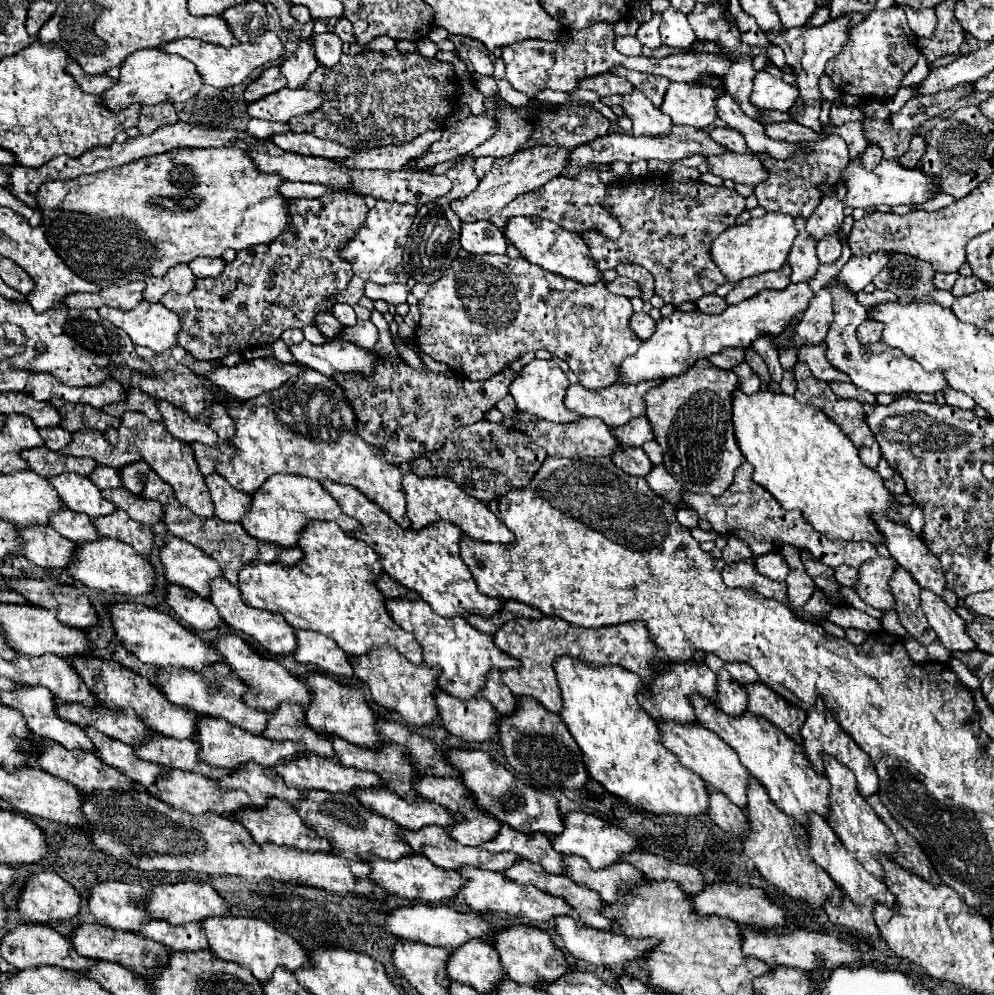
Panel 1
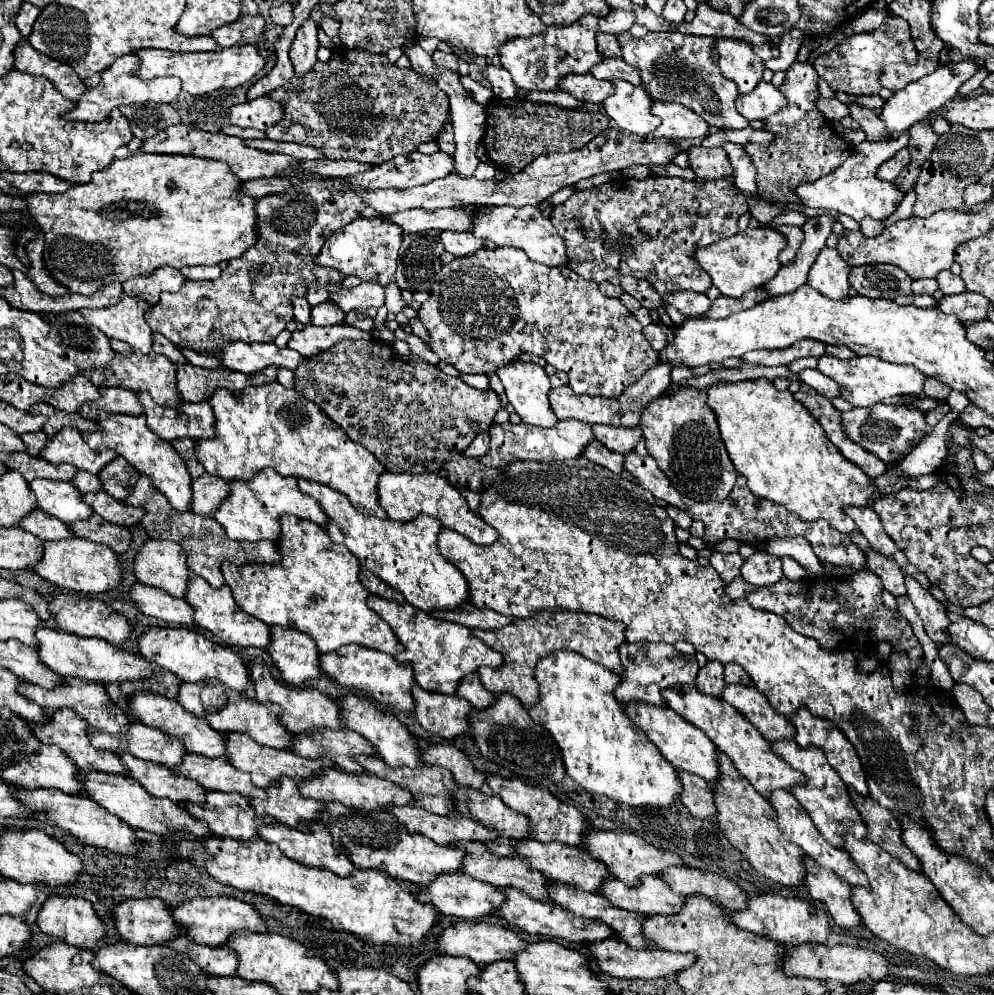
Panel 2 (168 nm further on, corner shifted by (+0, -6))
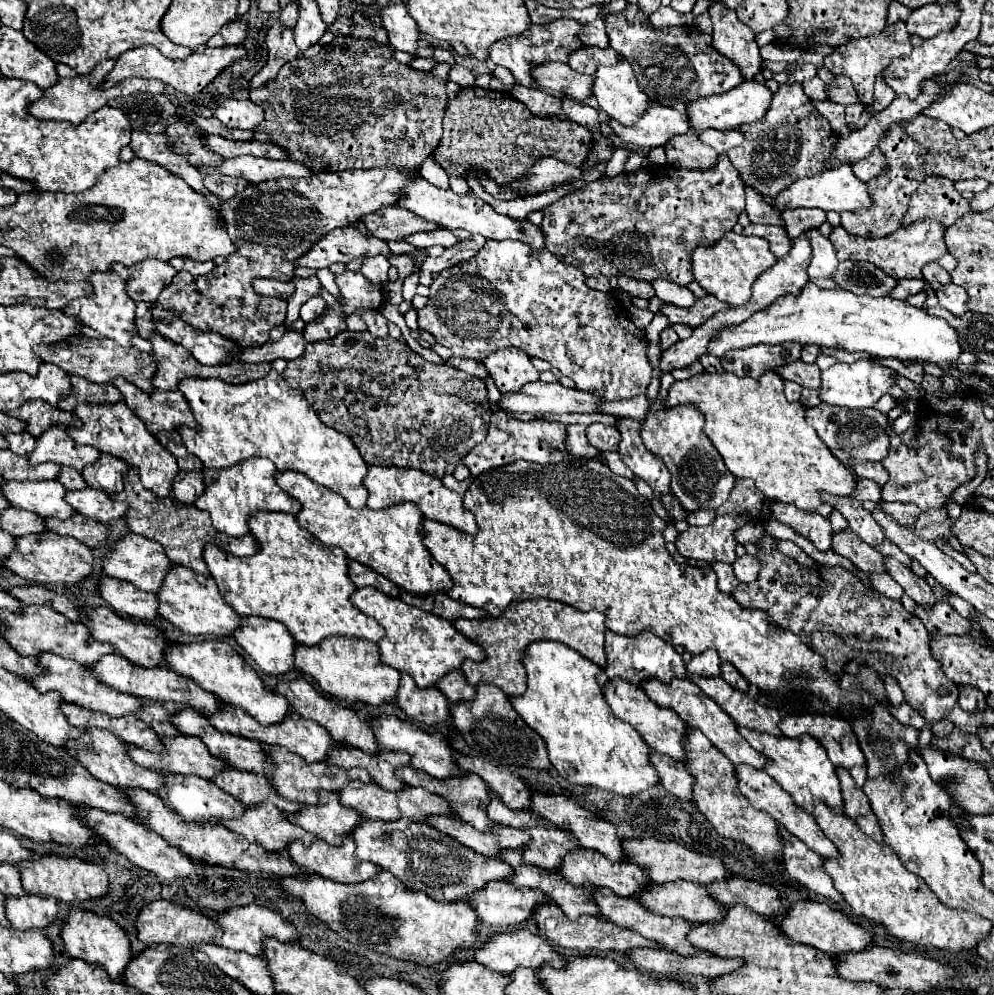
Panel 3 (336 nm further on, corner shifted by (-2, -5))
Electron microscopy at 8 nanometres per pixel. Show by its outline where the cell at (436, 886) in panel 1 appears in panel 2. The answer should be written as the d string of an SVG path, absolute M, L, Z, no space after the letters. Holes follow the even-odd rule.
M458 872L458 874L440 874L436 878L436 882L432 882L432 886L422 888L418 894L420 894L418 896L420 902L432 902L442 914L458 916L462 920L476 920L476 918L482 918L482 916L490 916L506 900L504 890L498 890L496 886L480 882L476 878L470 878L462 872Z

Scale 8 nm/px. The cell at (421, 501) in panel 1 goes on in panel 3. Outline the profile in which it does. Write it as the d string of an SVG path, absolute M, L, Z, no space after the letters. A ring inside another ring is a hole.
M372 465L368 469L368 475L366 475L366 487L370 491L368 509L378 511L378 509L396 507L396 505L402 505L402 503L410 501L410 503L418 505L422 509L422 513L428 519L432 519L432 521L446 523L450 527L456 527L458 531L468 533L468 535L476 535L478 533L478 525L474 521L474 515L468 509L464 509L460 495L450 491L450 489L446 489L440 479L430 477L424 471L400 469L400 467L376 467L376 465Z

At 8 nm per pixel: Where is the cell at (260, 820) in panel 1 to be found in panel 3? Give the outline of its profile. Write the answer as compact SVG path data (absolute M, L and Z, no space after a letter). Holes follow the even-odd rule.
M290 839L286 851L290 859L308 873L316 873L338 883L362 883L374 877L378 867L358 861L354 847L354 841L334 847L316 839L310 847L306 847L300 839Z

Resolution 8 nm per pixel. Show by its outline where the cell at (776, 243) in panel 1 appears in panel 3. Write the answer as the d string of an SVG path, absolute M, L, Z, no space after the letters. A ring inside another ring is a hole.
M726 233L722 241L712 247L698 247L692 253L692 269L696 281L720 301L730 305L744 305L750 299L750 287L766 269L776 263L776 257L770 251L770 245L762 237L748 237L738 233Z

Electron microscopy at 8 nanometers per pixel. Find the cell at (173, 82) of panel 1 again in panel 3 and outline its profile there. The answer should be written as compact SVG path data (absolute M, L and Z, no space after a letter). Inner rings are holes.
M106 59L106 61L100 61L94 69L94 73L86 75L86 77L76 77L76 79L60 79L58 85L54 85L54 89L44 89L44 97L38 99L38 103L34 101L30 105L30 113L38 119L54 119L54 121L68 121L72 125L80 125L88 115L92 115L94 111L98 111L100 107L104 107L110 99L116 99L116 97L130 97L134 93L152 93L152 95L160 95L166 91L166 83L164 81L156 81L156 79L126 79L126 81L120 81L118 85L106 89L102 87L104 85L104 79L106 75L114 69L116 65L116 59Z

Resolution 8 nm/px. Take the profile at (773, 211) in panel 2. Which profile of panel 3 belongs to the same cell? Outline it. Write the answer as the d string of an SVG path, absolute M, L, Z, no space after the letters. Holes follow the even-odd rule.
M792 209L782 211L782 221L786 231L790 231L790 237L798 237L806 229L820 227L826 221L826 213L820 209Z

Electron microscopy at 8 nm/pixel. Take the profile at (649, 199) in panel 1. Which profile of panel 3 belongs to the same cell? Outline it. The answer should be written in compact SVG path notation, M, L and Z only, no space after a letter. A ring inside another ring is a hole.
M726 155L718 157L718 165L714 165L714 169L706 169L706 171L684 171L684 169L670 169L668 165L658 167L648 167L642 171L634 171L634 173L620 173L618 177L600 177L594 183L588 183L584 189L570 193L562 199L558 199L556 203L548 205L544 211L544 219L542 219L542 231L546 233L546 249L550 253L554 253L562 263L574 265L576 269L582 269L582 273L586 273L586 277L590 275L608 275L608 277L634 277L634 279L644 279L644 281L654 281L654 279L666 279L678 285L688 285L694 281L694 273L692 273L692 251L702 245L702 247L710 247L716 241L720 241L728 231L732 231L732 227L738 223L740 213L744 211L744 183L740 179L740 173L734 169L734 165L730 163L730 159Z

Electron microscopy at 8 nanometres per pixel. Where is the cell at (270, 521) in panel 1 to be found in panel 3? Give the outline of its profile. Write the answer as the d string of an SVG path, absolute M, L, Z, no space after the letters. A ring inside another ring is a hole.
M250 459L242 461L230 469L204 469L206 491L194 503L198 509L208 511L212 517L212 525L226 535L244 537L250 533L248 521L256 511L282 511L282 513L298 513L302 505L292 499L278 483L276 483L276 465L270 459Z

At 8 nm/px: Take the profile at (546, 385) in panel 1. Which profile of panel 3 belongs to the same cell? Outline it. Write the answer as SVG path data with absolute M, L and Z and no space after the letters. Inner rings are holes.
M502 349L482 361L490 371L500 393L518 393L524 385L538 381L538 371L530 357L520 349Z

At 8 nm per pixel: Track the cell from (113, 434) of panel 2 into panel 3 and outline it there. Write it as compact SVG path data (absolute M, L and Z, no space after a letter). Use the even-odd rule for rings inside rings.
M80 403L74 411L78 419L82 421L80 427L68 427L70 437L78 445L92 445L102 453L110 453L128 465L136 467L140 471L140 481L146 489L150 489L158 497L170 497L172 495L172 483L178 475L178 463L174 455L164 449L158 439L146 429L142 419L134 415L134 411L128 409L126 403L116 403L116 405L90 405L90 403Z

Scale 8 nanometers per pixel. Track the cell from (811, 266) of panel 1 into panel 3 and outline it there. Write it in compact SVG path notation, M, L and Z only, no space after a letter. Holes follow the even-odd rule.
M748 225L742 233L764 237L770 243L770 249L778 259L788 255L792 249L792 239L782 225Z

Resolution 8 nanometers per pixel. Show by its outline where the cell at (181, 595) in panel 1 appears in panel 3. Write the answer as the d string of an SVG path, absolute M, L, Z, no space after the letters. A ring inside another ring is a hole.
M104 577L100 581L100 593L108 601L108 605L122 615L136 617L142 621L154 621L160 617L156 593L140 591L134 585L130 585L130 581Z

